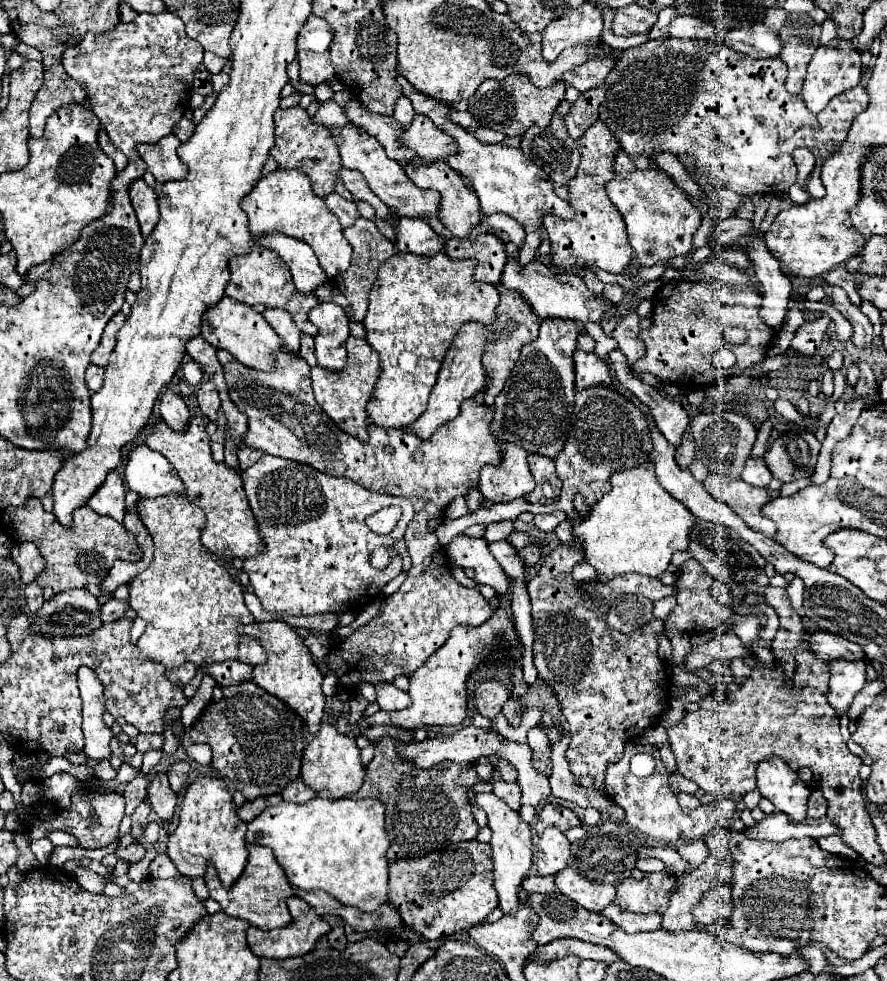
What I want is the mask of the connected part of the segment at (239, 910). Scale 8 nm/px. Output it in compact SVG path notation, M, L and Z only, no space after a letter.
M247 845L247 849L249 849L247 865L245 865L241 877L231 887L223 887L219 877L217 877L217 871L211 865L207 865L203 879L205 879L205 885L209 889L209 897L215 899L227 915L237 917L237 919L245 919L259 929L287 927L291 923L291 915L289 915L289 909L285 905L285 899L289 895L293 895L293 889L287 883L283 869L275 861L275 855L271 849L261 847L261 845Z

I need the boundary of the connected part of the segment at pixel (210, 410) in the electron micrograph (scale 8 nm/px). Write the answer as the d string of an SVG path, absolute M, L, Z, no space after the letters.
M205 379L205 381L199 383L197 401L199 401L199 409L203 411L203 415L209 421L217 421L217 411L219 411L221 399L219 399L219 393L217 393L215 383L211 379Z

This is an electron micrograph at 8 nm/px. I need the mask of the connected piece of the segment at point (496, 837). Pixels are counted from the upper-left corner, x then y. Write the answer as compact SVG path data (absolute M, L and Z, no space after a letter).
M473 793L473 801L479 809L483 809L487 813L487 821L489 821L489 829L493 831L493 837L489 841L491 849L493 849L493 865L495 865L495 879L493 879L493 887L497 889L499 895L499 907L503 913L515 913L519 907L519 885L521 881L527 877L529 867L531 867L531 827L521 821L519 813L513 811L503 799L499 799L495 793Z

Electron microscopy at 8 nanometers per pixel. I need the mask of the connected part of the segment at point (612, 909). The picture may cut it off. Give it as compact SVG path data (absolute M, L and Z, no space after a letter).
M609 905L601 911L605 913L607 919L611 919L617 927L621 927L625 933L633 935L639 931L657 931L661 929L661 915L659 913L649 913L649 915L635 915L631 911L621 911L617 905Z

